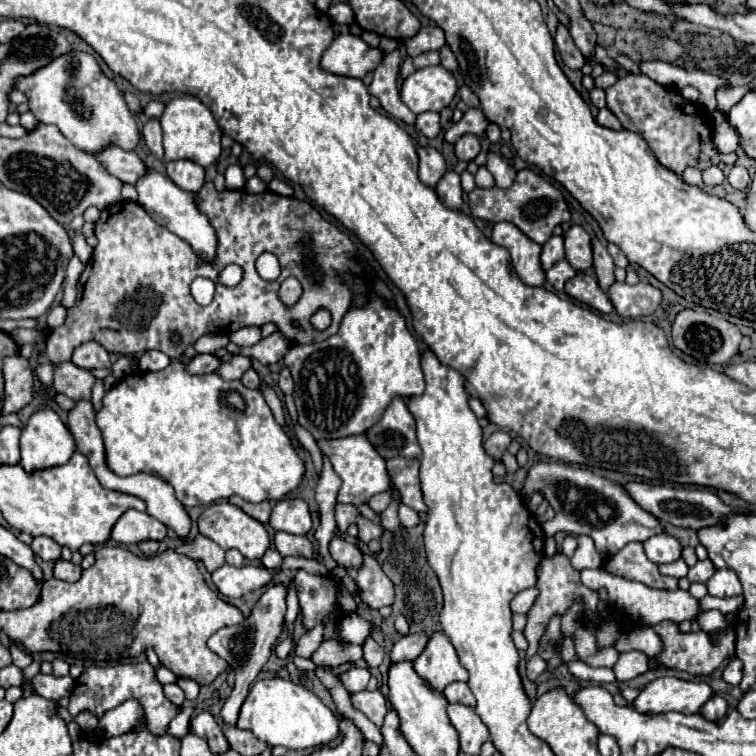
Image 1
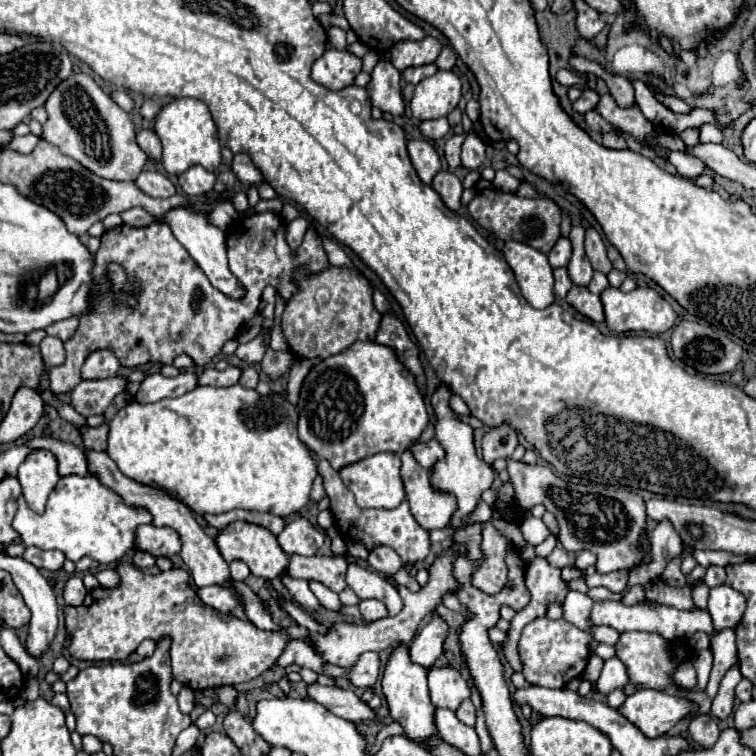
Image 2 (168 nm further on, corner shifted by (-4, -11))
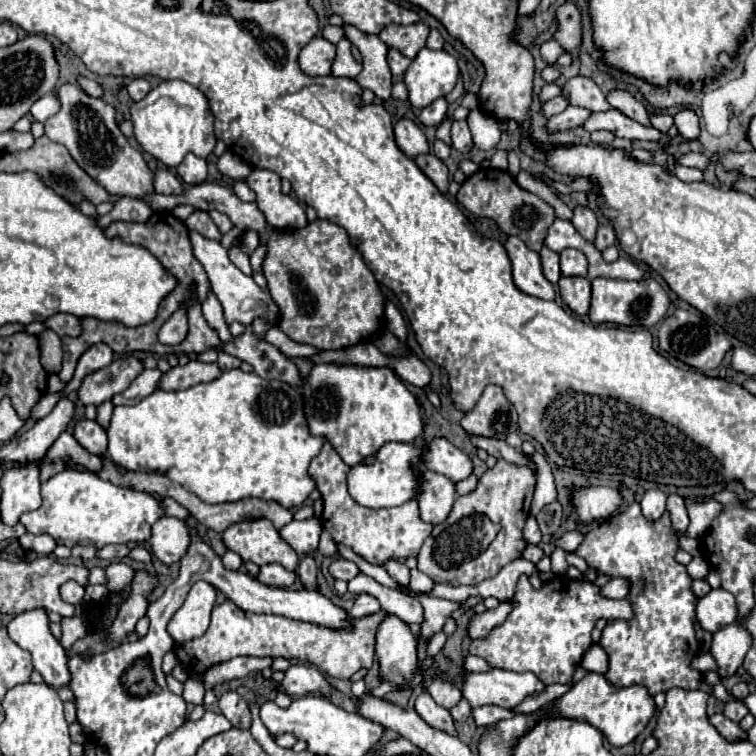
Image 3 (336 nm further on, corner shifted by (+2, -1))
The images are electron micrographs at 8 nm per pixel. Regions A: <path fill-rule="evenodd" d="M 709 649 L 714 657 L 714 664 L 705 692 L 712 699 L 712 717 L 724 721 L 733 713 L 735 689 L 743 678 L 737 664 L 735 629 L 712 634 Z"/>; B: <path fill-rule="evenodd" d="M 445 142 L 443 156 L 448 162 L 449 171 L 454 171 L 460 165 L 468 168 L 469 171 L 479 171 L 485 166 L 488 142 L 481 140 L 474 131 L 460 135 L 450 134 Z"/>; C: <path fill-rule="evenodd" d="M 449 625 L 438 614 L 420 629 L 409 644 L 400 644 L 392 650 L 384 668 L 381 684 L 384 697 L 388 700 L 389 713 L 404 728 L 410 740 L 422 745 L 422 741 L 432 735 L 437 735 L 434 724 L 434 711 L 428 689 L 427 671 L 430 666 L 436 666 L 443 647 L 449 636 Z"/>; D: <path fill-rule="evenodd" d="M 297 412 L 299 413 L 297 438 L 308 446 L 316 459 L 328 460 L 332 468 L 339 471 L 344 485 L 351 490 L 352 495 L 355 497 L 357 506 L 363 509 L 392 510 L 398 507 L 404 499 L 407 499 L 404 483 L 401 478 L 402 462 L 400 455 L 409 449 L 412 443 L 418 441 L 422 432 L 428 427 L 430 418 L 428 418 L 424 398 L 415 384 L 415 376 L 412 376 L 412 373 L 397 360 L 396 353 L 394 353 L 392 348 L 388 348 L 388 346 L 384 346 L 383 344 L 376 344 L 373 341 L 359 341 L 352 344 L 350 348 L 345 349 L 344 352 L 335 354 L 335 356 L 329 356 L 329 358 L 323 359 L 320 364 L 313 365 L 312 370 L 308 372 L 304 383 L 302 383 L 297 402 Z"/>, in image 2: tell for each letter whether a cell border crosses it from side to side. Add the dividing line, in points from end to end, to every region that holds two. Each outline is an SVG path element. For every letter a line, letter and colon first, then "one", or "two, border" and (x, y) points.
A: two, border (736, 663), (723, 674), (717, 692), (712, 699)
B: two, border (466, 132), (460, 147), (461, 164)
C: two, border (409, 644), (409, 657), (426, 668)
D: two, border (399, 455), (391, 451), (379, 451), (338, 470)

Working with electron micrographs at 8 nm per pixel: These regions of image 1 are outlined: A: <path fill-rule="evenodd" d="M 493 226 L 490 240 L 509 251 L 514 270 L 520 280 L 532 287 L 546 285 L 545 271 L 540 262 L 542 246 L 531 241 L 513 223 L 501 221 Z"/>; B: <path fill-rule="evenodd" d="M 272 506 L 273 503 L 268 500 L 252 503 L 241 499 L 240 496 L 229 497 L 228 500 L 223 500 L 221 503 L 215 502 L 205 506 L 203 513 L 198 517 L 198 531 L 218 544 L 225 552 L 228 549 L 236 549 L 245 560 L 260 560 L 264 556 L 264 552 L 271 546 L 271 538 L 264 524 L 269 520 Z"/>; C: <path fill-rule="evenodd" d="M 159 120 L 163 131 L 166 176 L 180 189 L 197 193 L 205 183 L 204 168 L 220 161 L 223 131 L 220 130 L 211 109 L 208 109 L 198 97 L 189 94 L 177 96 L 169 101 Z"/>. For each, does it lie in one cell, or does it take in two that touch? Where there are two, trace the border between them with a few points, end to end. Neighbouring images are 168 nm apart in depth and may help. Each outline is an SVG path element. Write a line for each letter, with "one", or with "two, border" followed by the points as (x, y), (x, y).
A: one
B: two, border (227, 501), (241, 508), (263, 524)
C: two, border (165, 163), (169, 160), (186, 158), (195, 161), (203, 168)

